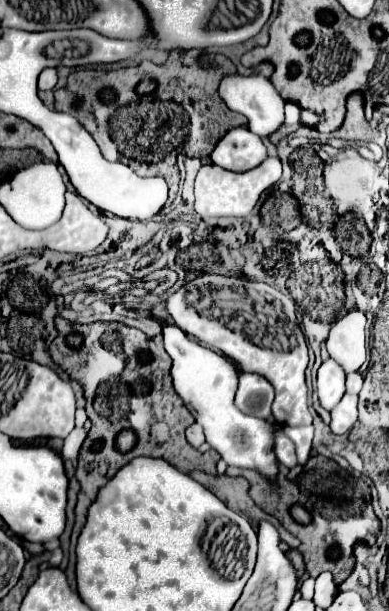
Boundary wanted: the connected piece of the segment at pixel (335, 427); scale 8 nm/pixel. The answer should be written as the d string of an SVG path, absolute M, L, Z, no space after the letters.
M345 394L337 408L331 412L331 432L349 434L355 422L357 422L357 396Z

